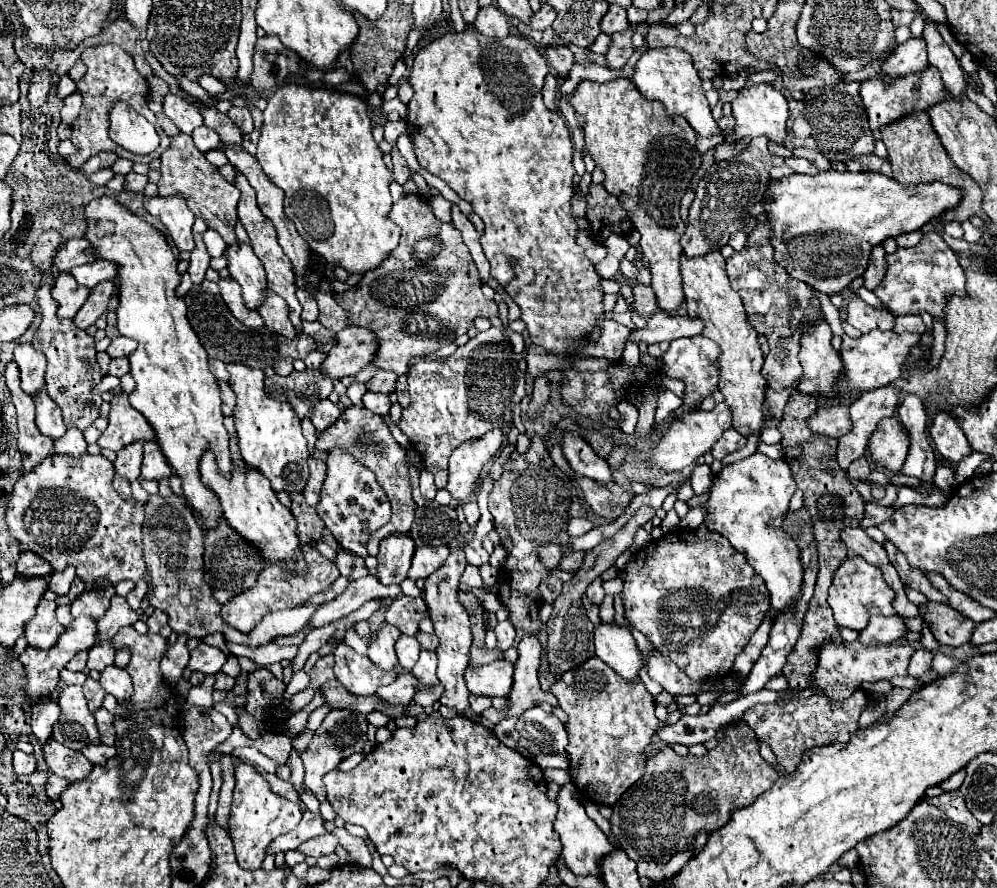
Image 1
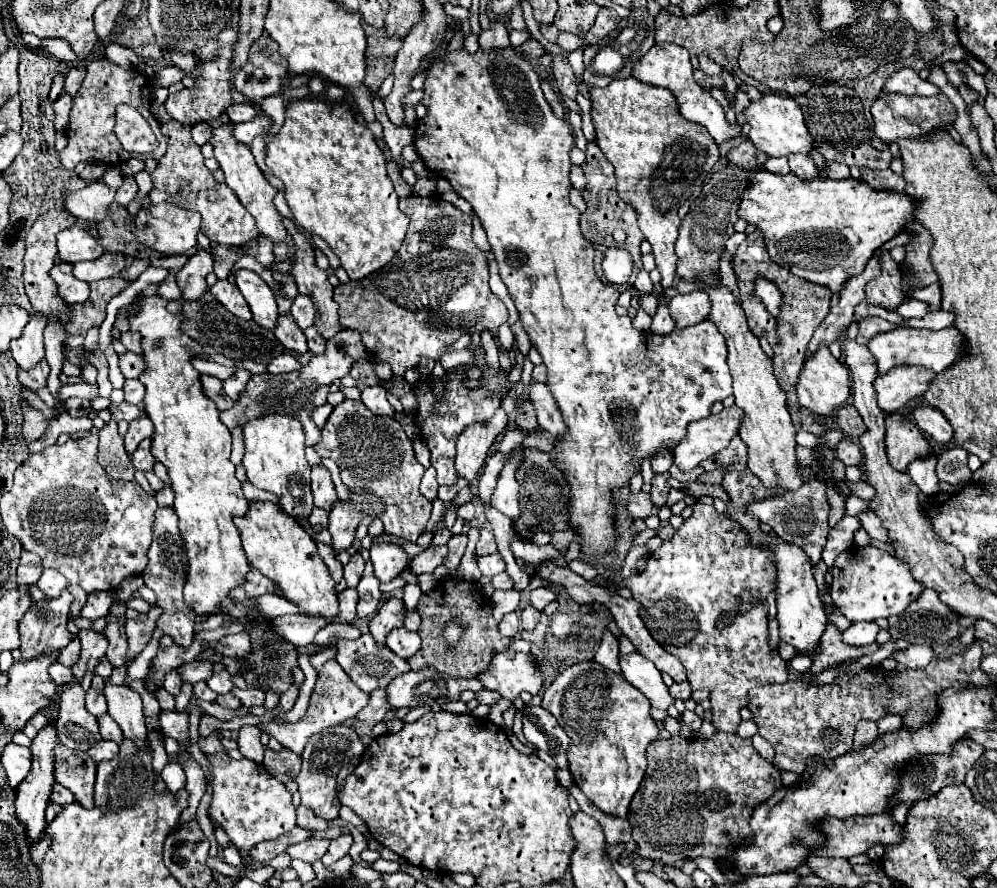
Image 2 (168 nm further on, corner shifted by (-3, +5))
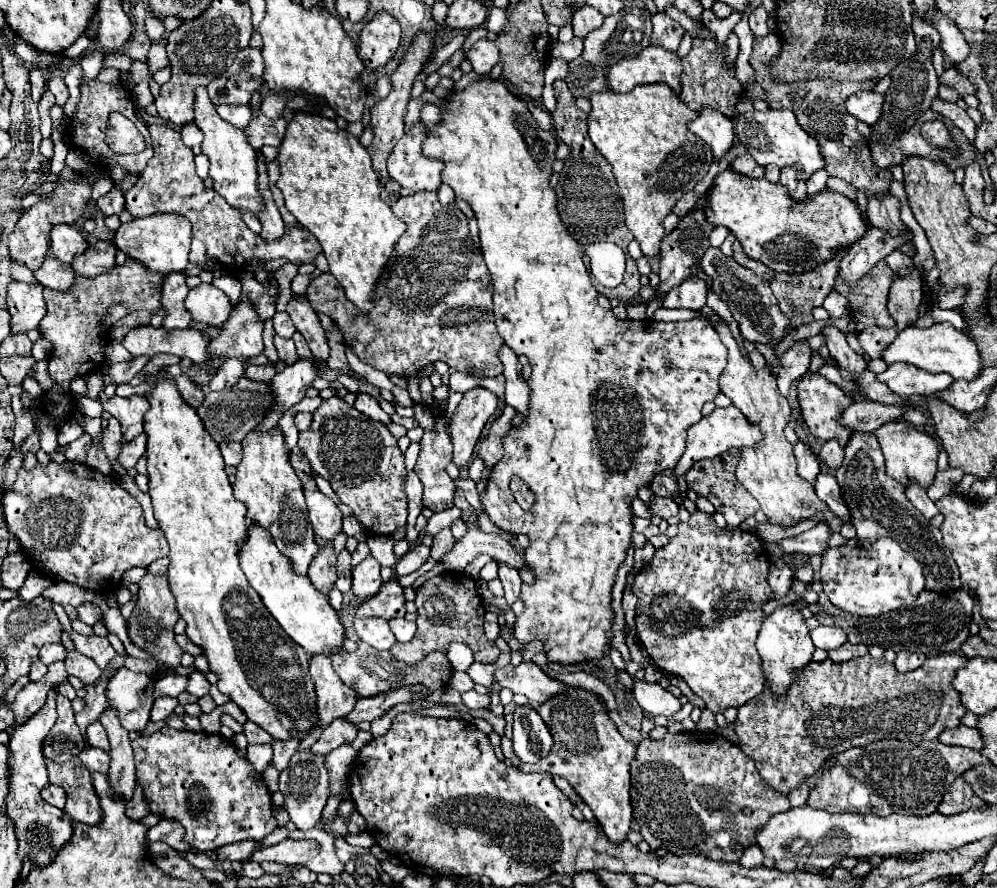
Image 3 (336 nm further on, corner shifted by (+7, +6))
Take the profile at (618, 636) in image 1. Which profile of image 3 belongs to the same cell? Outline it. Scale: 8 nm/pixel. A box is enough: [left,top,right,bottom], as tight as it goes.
[632,679,682,717]

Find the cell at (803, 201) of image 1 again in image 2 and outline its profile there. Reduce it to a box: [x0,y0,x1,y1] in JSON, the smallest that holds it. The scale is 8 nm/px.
[738,170,914,292]

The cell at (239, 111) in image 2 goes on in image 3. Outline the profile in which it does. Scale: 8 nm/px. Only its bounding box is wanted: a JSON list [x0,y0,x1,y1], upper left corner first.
[216,105,252,129]

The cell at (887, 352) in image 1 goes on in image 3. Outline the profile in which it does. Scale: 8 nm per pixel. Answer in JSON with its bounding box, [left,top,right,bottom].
[882,323,980,379]

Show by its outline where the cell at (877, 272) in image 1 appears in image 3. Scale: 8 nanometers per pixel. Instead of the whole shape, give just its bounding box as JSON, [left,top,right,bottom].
[834,261,896,331]

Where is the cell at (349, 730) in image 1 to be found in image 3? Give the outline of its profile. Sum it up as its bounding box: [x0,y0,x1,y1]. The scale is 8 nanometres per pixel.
[280,749,328,831]

